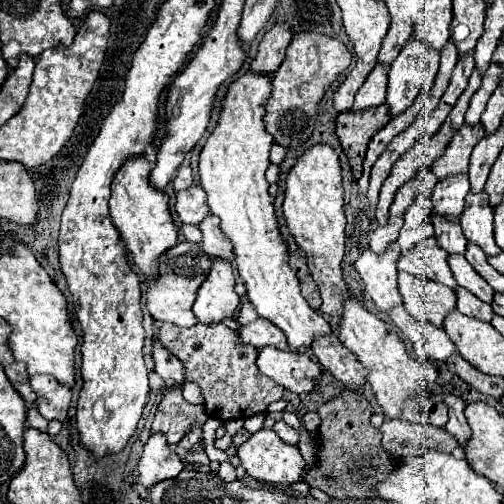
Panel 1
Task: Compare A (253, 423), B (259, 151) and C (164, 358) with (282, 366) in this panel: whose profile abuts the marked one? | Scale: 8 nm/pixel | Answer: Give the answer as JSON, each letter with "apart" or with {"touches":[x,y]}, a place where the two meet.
{"A":"apart","B":{"touches":[299,350]},"C":"apart"}

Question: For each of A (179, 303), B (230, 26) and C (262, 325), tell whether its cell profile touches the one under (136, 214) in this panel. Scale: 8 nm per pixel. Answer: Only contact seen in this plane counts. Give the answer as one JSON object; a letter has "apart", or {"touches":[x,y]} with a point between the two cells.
{"A":{"touches":[159,262]},"B":{"touches":[151,182]},"C":"apart"}

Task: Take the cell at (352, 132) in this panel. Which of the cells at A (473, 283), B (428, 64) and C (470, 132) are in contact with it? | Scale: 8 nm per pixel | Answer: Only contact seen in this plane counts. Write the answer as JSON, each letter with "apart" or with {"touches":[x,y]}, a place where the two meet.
{"A":"apart","B":{"touches":[389,109]},"C":"apart"}

